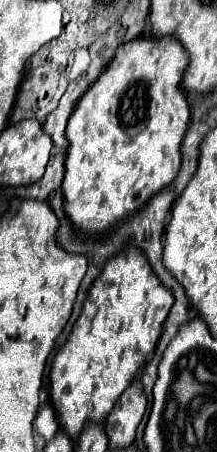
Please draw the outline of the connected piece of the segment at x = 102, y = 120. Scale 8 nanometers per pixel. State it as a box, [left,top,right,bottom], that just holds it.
[61,37,189,237]

